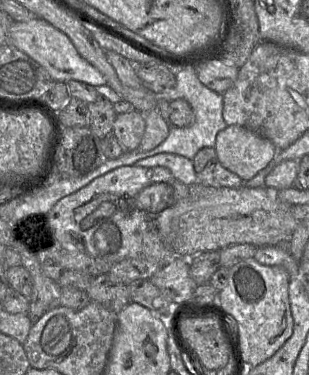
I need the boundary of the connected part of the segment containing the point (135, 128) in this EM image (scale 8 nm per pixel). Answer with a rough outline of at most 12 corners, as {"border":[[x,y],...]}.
{"border":[[131,109],[116,115],[112,133],[123,153],[139,147],[145,121]]}

